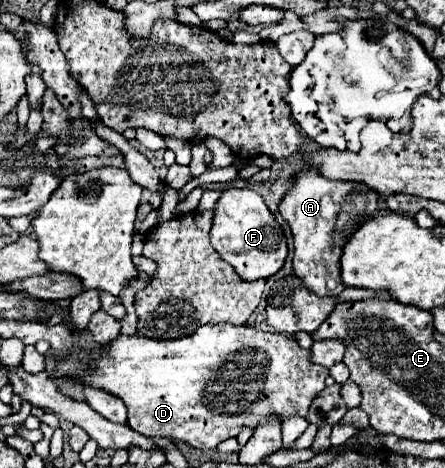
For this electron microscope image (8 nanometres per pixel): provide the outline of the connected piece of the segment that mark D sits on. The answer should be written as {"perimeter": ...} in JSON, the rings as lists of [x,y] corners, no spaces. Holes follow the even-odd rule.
{"perimeter":[[[221,323],[221,325],[203,325],[201,329],[197,329],[193,335],[183,337],[183,339],[173,339],[173,341],[161,341],[161,339],[149,339],[149,337],[141,337],[141,335],[133,335],[133,337],[125,337],[119,335],[119,339],[111,341],[107,345],[107,349],[103,353],[91,353],[91,351],[73,351],[69,357],[65,357],[59,365],[57,365],[59,375],[71,375],[75,379],[85,379],[89,385],[95,385],[99,389],[105,389],[117,397],[123,399],[123,403],[129,409],[129,427],[143,433],[143,435],[159,435],[159,437],[175,437],[179,441],[185,441],[197,449],[215,449],[221,441],[229,439],[229,437],[237,437],[239,429],[243,425],[247,427],[255,427],[261,419],[265,419],[269,413],[275,413],[279,419],[285,419],[289,415],[303,415],[307,417],[307,409],[313,401],[313,397],[317,393],[323,391],[325,387],[325,379],[329,377],[329,369],[311,363],[311,349],[303,349],[297,345],[297,341],[293,337],[287,335],[279,335],[279,333],[263,333],[257,331],[249,325],[243,327],[235,327],[229,323]],[[87,367],[95,367],[95,373],[87,373]]]}

